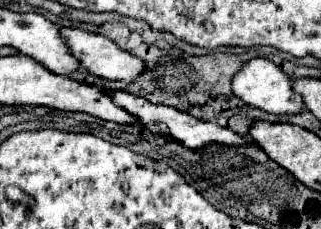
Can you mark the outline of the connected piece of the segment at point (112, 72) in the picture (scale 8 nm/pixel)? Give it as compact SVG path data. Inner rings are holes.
M61 29L81 67L97 77L133 83L145 71L145 61L115 45L111 39L81 29Z

